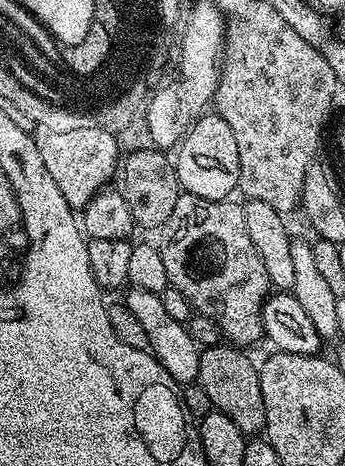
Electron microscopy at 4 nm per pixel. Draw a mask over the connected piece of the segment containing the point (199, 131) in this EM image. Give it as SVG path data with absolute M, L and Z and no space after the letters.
M217 114L199 116L179 143L177 171L182 192L191 192L209 200L233 197L240 178L240 150L236 150L232 126Z

